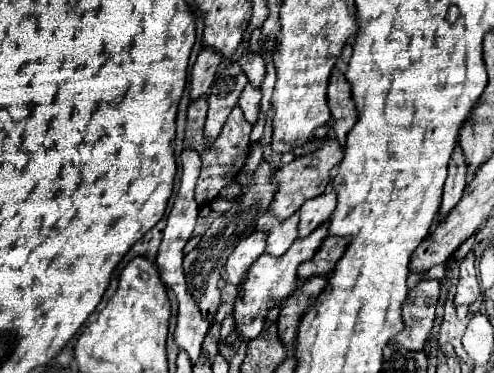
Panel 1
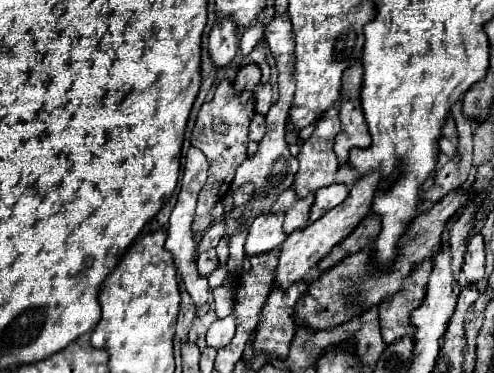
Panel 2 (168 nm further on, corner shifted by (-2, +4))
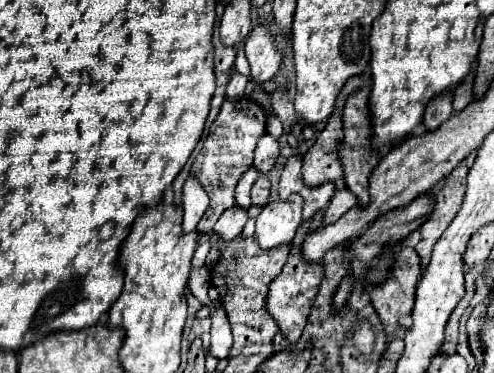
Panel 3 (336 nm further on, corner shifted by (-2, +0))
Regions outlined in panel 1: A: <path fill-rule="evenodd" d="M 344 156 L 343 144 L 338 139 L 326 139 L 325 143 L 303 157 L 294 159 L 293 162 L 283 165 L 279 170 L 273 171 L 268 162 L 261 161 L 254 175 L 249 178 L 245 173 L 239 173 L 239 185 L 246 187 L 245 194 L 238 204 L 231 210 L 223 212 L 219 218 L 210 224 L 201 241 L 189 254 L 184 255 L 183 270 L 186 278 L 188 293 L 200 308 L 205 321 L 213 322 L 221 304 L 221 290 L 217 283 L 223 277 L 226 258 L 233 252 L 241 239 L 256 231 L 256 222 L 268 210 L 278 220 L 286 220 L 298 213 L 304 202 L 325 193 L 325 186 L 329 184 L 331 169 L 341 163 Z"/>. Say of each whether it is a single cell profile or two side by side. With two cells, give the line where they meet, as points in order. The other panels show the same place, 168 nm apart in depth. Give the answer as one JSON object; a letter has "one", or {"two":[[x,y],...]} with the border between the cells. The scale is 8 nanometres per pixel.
{"A":{"two":[[273,171],[270,182],[275,189],[268,204],[268,209]]}}

